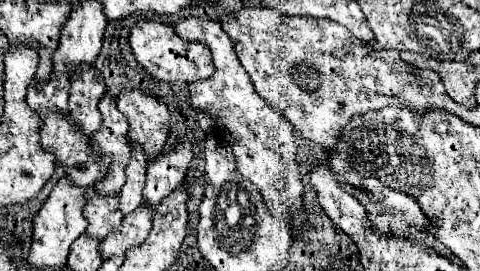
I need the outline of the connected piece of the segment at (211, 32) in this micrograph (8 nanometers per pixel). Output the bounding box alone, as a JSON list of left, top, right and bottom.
[172,18,308,244]

